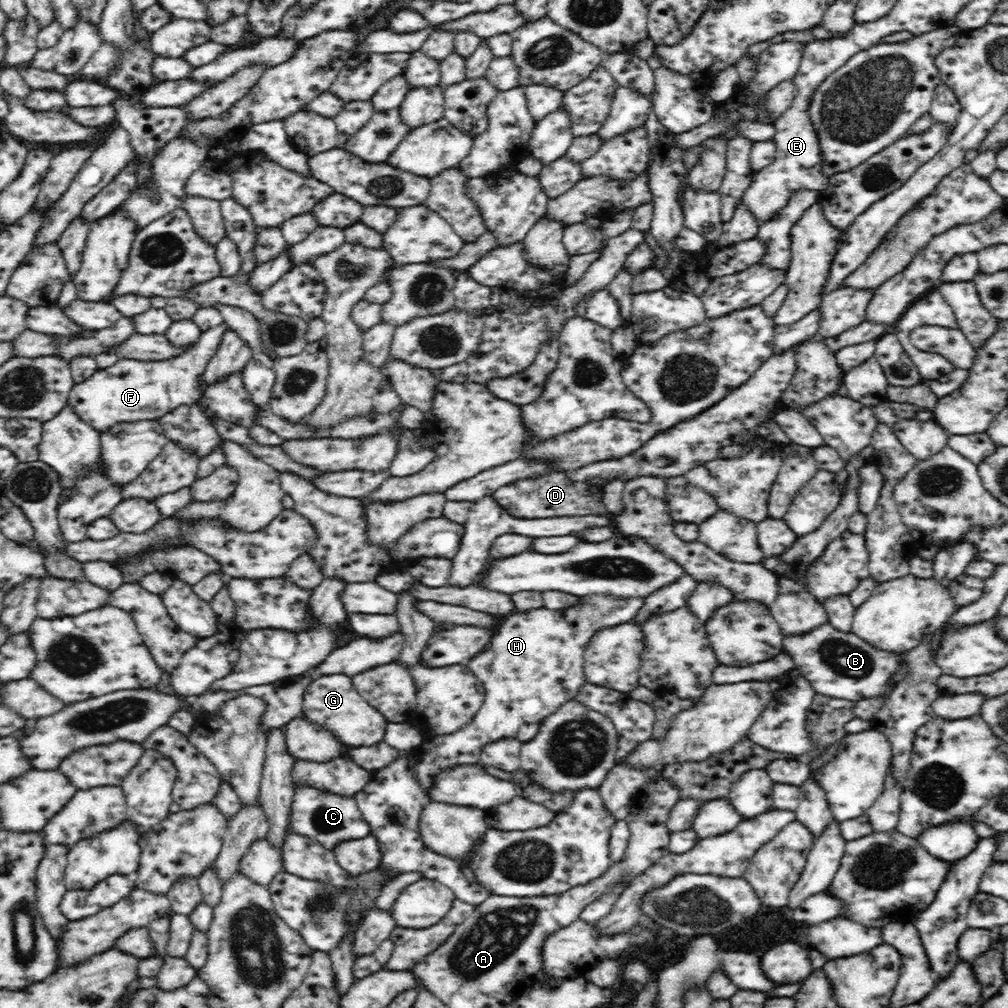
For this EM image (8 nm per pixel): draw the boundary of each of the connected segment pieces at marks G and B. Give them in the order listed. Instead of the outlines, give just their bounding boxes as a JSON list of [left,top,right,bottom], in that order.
[[302,674,387,750],[783,622,904,702]]

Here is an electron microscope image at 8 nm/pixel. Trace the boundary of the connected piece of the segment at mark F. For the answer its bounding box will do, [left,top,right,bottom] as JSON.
[68,322,229,432]

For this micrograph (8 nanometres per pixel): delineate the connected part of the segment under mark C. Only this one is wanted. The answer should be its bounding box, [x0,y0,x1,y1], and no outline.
[289,784,370,851]

